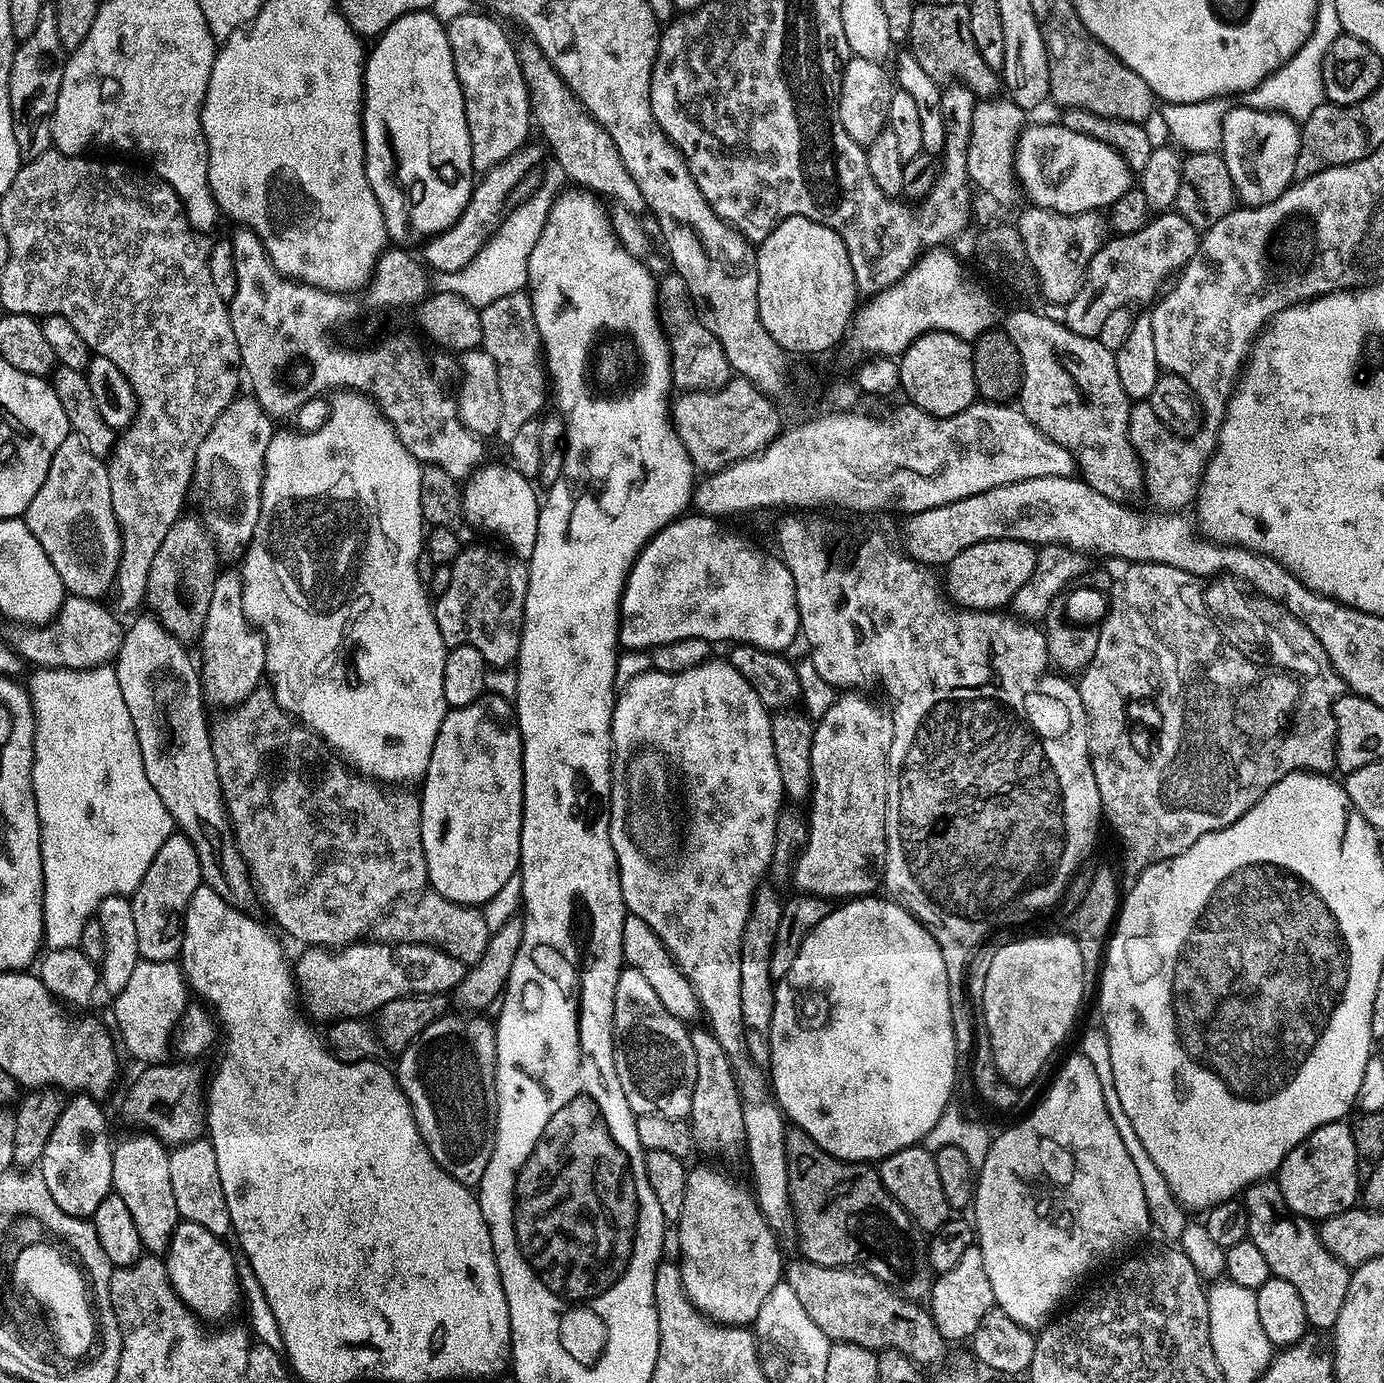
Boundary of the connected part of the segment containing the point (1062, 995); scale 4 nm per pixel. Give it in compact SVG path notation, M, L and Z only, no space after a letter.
M1059 934L1060 936L1028 936L1025 940L1012 940L1009 944L1000 944L994 954L994 962L990 962L990 974L986 974L986 982L982 993L982 1001L984 1000L984 1016L982 1022L988 1031L988 1041L992 1047L992 1062L996 1067L996 1072L1005 1080L1010 1087L1023 1090L1027 1084L1032 1084L1036 1080L1036 1075L1044 1068L1044 1063L1048 1060L1052 1048L1056 1048L1068 1036L1068 1031L1072 1028L1072 1023L1076 1020L1076 1011L1080 1008L1080 1000L1085 999L1082 982L1082 962L1078 954L1078 946L1072 937L1067 934Z

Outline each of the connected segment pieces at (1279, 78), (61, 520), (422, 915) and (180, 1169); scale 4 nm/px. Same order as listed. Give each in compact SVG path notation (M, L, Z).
M1326 2L1321 5L1317 22L1308 38L1307 43L1277 72L1265 78L1258 87L1243 93L1244 108L1253 112L1274 112L1289 116L1297 122L1303 122L1318 110L1318 106L1325 103L1324 95L1324 66L1332 44L1342 35L1340 19L1336 13L1335 3Z
M69 431L62 446L54 454L50 462L50 470L46 474L46 482L42 482L42 490L34 494L34 502L30 502L28 511L22 517L28 525L30 534L42 542L42 550L46 550L46 558L54 562L54 570L58 570L58 578L62 578L65 589L73 596L81 596L87 600L105 599L108 591L115 589L120 575L120 552L124 549L120 522L116 519L112 505L112 491L108 477L107 463L95 456L86 446L86 442L77 432Z
M419 890L398 897L388 905L383 914L375 917L371 928L376 935L373 937L379 943L393 946L431 944L433 948L441 948L454 958L458 958L466 966L479 964L490 939L486 918L479 907L460 904L433 890Z
M197 1138L189 1144L173 1147L169 1151L168 1161L170 1162L170 1186L174 1186L174 1202L178 1202L181 1220L198 1222L198 1226L206 1226L206 1230L210 1230L215 1236L227 1237L232 1232L230 1210L226 1206L226 1194L222 1194L222 1178L218 1178L218 1158L214 1154L211 1139Z

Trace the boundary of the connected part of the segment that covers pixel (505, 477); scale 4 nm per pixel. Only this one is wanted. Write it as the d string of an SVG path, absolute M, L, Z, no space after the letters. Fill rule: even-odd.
M488 464L477 467L462 488L464 498L465 521L469 520L476 528L484 532L493 532L501 536L507 547L521 558L531 557L534 542L538 538L538 518L541 501L536 500L533 481L527 480L516 467L507 464ZM512 547L512 548L511 548Z

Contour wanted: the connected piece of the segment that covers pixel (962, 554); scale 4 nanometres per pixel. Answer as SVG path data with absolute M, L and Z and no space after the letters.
M986 540L978 542L972 546L966 546L961 549L960 552L956 553L956 556L946 564L946 570L948 573L945 574L944 580L948 583L948 592L952 595L952 600L956 604L961 604L959 607L964 610L1000 610L1005 607L1014 598L1014 594L1023 586L1036 568L1038 563L1038 557L1036 557L1037 549L1033 545L1025 544L1023 540Z

